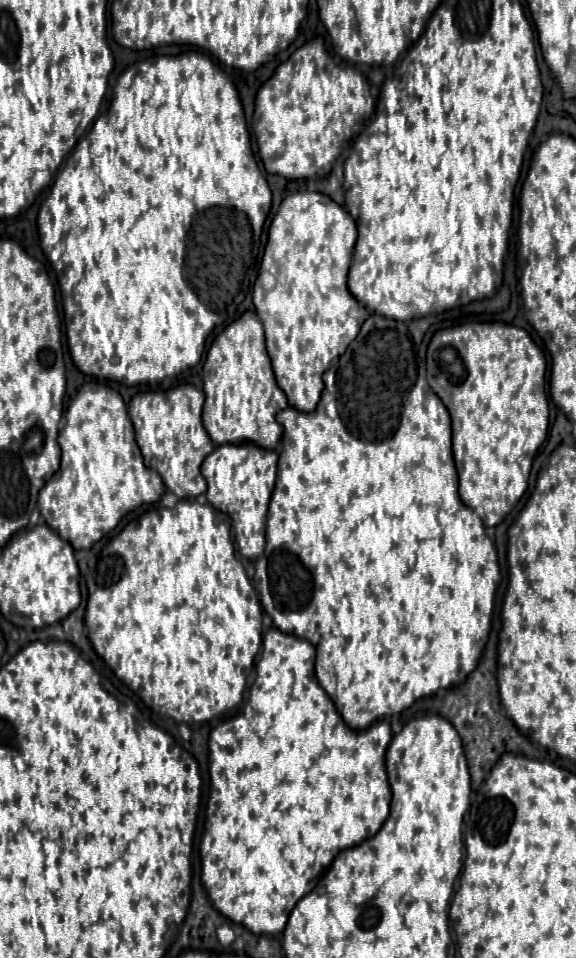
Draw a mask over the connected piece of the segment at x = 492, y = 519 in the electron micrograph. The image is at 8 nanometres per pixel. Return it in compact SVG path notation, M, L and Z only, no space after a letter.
M470 322L470 324L456 326L456 328L440 330L434 334L434 338L428 346L426 368L428 368L428 384L430 384L432 392L444 402L444 406L448 408L448 412L452 416L452 452L454 452L454 462L456 462L456 470L458 470L458 478L460 478L460 498L468 508L478 512L478 516L484 520L486 526L494 528L510 512L512 502L520 500L522 494L526 492L532 460L534 460L538 448L542 446L542 442L546 440L546 434L548 434L548 396L544 352L534 344L534 340L528 336L528 332L524 332L520 328L500 324L500 322L486 322L486 324Z

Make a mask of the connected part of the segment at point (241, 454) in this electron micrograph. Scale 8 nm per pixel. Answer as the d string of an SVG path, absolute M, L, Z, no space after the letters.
M254 444L218 446L202 464L202 476L208 482L206 490L208 502L216 510L226 512L232 518L232 530L238 550L244 558L252 562L262 556L266 544L266 512L276 482L276 464L278 464L276 452L262 450Z

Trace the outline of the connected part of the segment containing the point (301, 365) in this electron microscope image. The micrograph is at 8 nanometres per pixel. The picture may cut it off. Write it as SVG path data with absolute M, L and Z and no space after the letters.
M296 192L286 196L268 230L268 244L258 270L252 300L264 327L266 348L276 382L286 394L290 406L300 412L312 412L316 408L324 390L322 374L334 358L346 352L348 344L358 336L360 326L368 318L368 310L354 300L346 286L354 244L356 222L352 216L334 200L318 192Z

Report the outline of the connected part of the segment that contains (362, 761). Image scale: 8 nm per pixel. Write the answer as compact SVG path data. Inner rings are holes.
M276 628L268 630L268 634L262 640L262 654L260 654L260 660L256 662L256 680L250 688L248 702L236 716L220 722L214 728L214 732L210 734L210 798L202 788L200 812L196 818L196 832L194 832L192 848L198 850L198 854L202 858L202 882L206 886L208 896L214 902L214 906L226 918L230 918L236 924L246 926L254 934L274 936L274 934L282 932L288 922L290 910L296 906L296 902L304 894L308 894L308 892L312 892L312 888L316 888L318 880L322 878L322 874L326 872L326 868L330 866L330 862L334 860L338 850L358 846L364 840L376 836L376 832L382 828L382 824L390 816L392 790L390 790L386 768L384 768L384 756L392 742L390 724L388 724L388 720L378 720L364 732L350 730L344 724L344 720L340 718L340 714L336 712L336 708L334 708L332 700L328 698L328 694L324 692L324 688L320 686L316 672L314 672L314 660L316 660L316 648L310 642L284 634Z

